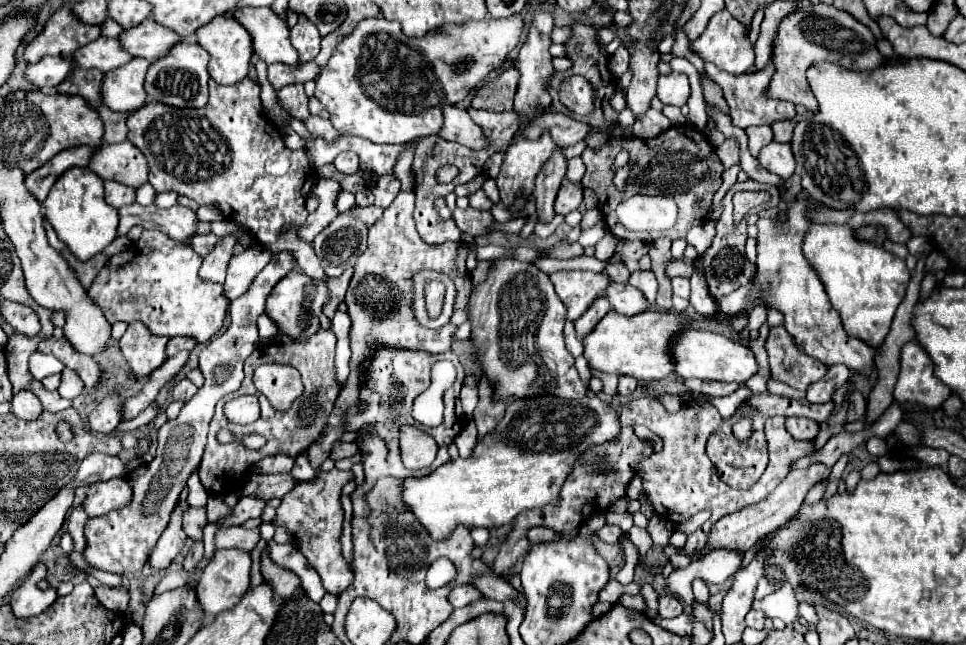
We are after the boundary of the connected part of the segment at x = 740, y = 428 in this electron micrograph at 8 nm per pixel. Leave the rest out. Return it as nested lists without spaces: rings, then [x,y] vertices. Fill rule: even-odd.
[[[741,417],[733,426],[732,431],[740,441],[747,439],[752,433],[752,419]]]

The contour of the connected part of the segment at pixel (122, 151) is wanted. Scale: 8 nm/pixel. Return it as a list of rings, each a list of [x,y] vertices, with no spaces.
[[[127,139],[117,145],[103,143],[99,153],[91,157],[89,169],[95,171],[101,179],[115,179],[135,189],[149,181],[147,159]]]

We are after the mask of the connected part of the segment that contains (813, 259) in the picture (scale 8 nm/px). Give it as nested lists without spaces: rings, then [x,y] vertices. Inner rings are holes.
[[[813,223],[805,235],[803,251],[809,263],[817,269],[847,333],[859,337],[871,347],[879,347],[889,333],[895,309],[905,297],[909,283],[909,269],[905,261],[877,245],[855,241],[853,231],[847,225]]]

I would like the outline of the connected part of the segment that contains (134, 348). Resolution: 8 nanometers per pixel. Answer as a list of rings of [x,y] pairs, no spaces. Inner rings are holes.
[[[135,321],[127,327],[119,345],[131,369],[137,375],[149,375],[155,369],[159,369],[159,365],[163,365],[163,361],[167,359],[165,355],[167,341],[169,341],[167,337],[153,335],[141,321]]]

